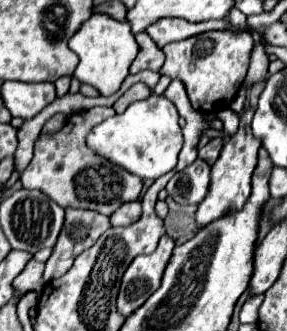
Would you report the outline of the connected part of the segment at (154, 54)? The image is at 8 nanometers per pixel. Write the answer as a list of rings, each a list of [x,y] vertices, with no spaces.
[[[146,32],[136,34],[136,42],[140,46],[140,52],[136,56],[136,60],[130,66],[130,72],[142,72],[142,70],[154,70],[158,72],[164,64],[164,52],[152,42],[152,38]]]

